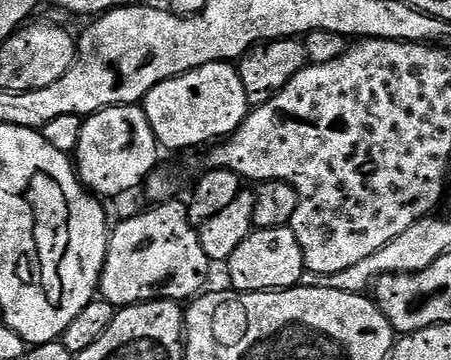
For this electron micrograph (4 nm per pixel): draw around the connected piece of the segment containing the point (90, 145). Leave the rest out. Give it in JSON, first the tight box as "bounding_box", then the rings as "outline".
{"bounding_box":[73,105,161,199],"outline":[[[142,105],[110,106],[89,114],[83,118],[81,140],[73,155],[73,165],[78,173],[79,181],[100,199],[115,198],[118,194],[127,194],[144,185],[156,169],[155,161],[161,155],[159,141],[153,136],[153,128],[149,128],[149,120],[145,116]]]}

